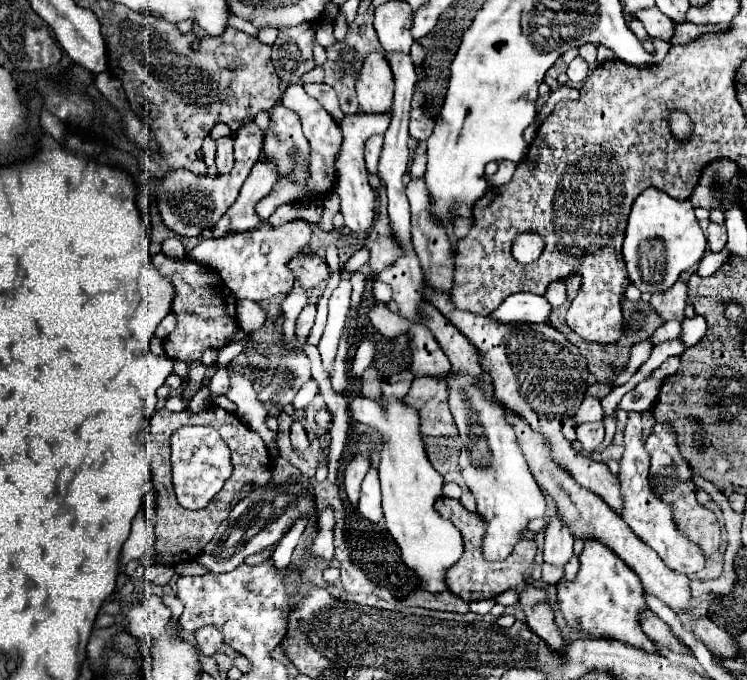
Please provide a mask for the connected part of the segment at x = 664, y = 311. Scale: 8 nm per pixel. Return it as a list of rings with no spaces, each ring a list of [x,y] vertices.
[[[676,282],[666,292],[654,292],[652,294],[652,308],[665,321],[684,320],[684,310],[687,304],[686,282]]]

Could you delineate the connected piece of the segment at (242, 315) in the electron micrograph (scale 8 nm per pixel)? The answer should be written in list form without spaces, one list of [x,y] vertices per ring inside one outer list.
[[[240,300],[238,302],[238,322],[240,322],[240,328],[250,336],[264,326],[266,312],[252,300]]]

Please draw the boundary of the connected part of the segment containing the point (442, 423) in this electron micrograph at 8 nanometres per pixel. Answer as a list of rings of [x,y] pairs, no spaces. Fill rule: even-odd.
[[[414,380],[410,392],[404,396],[404,404],[418,412],[422,436],[458,436],[456,424],[448,410],[446,380]]]

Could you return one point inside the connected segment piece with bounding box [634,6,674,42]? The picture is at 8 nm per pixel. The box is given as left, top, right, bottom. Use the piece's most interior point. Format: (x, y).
(656, 24)

